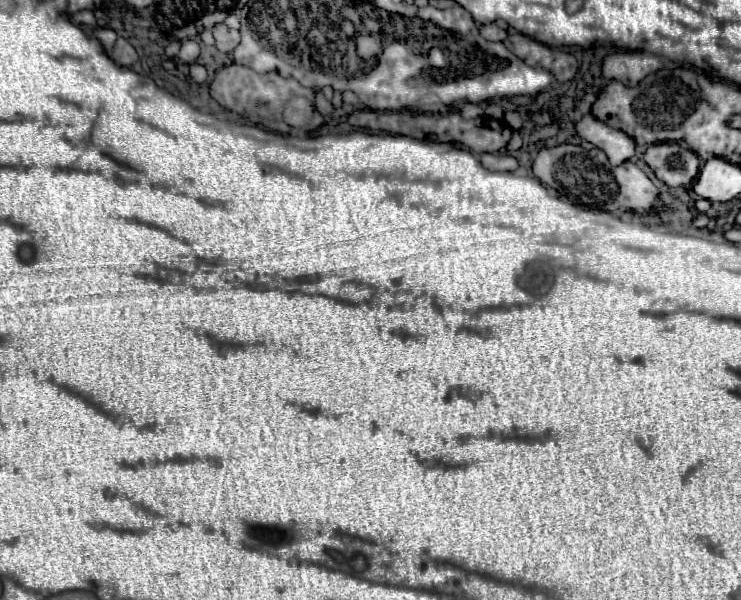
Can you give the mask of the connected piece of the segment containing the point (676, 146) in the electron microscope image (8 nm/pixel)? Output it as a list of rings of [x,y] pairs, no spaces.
[[[656,143],[644,153],[644,161],[652,167],[654,175],[668,187],[690,185],[700,167],[700,159],[680,143]]]

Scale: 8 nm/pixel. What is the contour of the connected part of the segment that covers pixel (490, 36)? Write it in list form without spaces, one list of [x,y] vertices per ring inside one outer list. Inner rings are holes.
[[[492,23],[492,25],[482,25],[482,27],[480,27],[480,35],[482,35],[484,39],[488,39],[488,41],[504,41],[504,39],[508,37],[508,33],[502,31],[496,23]]]

